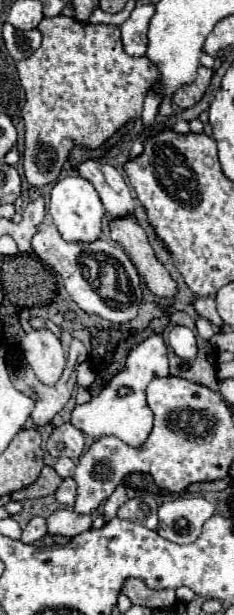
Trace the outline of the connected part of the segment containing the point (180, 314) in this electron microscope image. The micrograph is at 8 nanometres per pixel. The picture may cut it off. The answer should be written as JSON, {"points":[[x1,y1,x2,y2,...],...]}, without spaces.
{"points":[[176,311,176,313,172,313,172,317,170,317,170,325,186,325,186,327,190,327,192,331,196,331,196,327,194,327,194,319,192,319,188,313,184,313,184,311]]}

